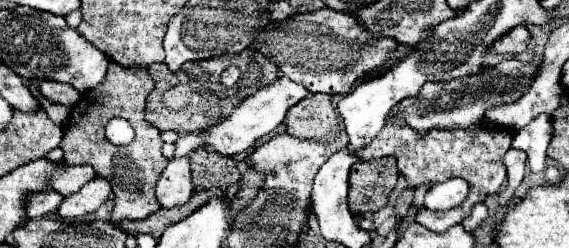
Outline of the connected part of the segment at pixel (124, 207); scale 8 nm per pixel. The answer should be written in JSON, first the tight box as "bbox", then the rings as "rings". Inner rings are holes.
{"bbox":[62,62,168,222],"rings":[[[116,62],[108,66],[108,74],[102,84],[84,92],[80,102],[72,108],[70,120],[64,128],[62,136],[62,152],[66,164],[90,164],[96,168],[96,174],[104,176],[112,184],[114,192],[114,208],[112,208],[112,222],[122,220],[142,220],[156,212],[160,206],[154,198],[156,182],[168,164],[162,156],[162,138],[160,130],[154,128],[144,118],[146,98],[154,90],[154,80],[148,76],[144,68],[124,68]],[[112,118],[124,118],[134,126],[134,140],[126,146],[114,146],[106,140],[104,128]]]}

